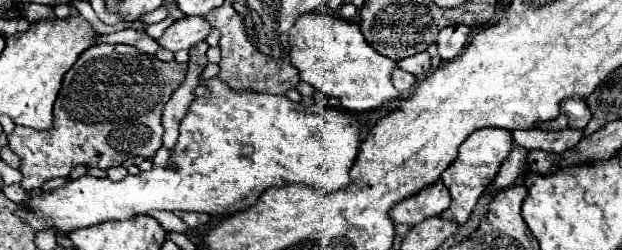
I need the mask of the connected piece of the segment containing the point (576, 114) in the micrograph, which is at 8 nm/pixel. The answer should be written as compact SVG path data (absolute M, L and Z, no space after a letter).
M574 99L574 101L566 101L562 105L562 113L566 113L568 117L568 127L572 129L584 129L590 121L590 109L586 107L584 99Z

